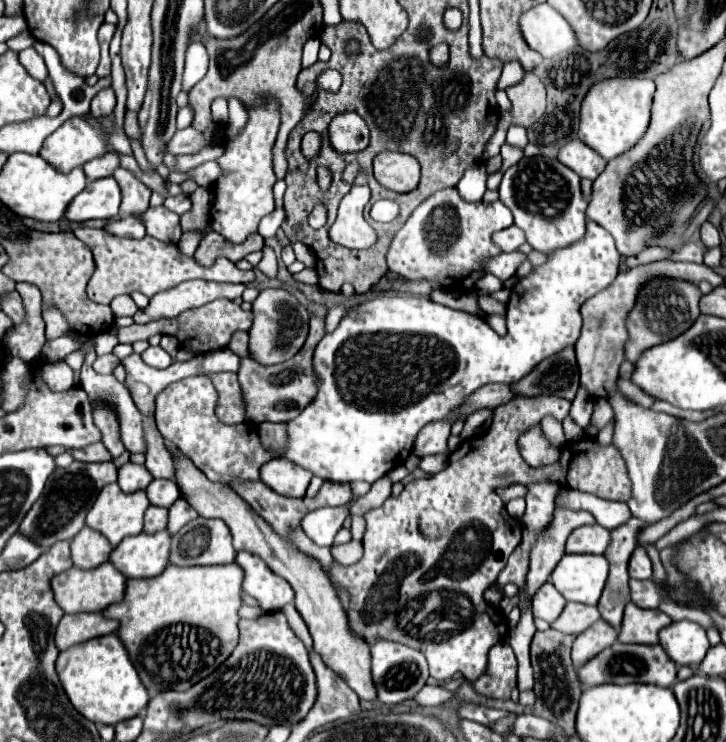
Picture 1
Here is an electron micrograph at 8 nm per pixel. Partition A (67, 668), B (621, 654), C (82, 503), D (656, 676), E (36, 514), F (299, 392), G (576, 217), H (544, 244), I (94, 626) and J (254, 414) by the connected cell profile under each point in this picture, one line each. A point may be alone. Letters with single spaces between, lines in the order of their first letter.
A
B D
C E
F J
G H
I

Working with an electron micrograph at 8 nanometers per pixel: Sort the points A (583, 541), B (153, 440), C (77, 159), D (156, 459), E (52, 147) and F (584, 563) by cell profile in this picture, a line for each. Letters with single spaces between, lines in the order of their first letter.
A
B D
C E
F

